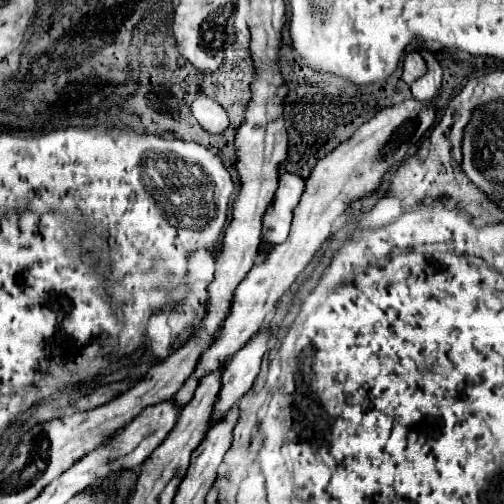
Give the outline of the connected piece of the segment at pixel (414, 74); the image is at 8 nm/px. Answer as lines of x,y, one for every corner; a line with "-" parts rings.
416,51
406,53
404,65
402,65
402,81
406,81
406,83
410,85
410,83
412,83
414,79
418,79
424,71
426,71
426,63
424,63
424,59
420,57
420,53
416,53

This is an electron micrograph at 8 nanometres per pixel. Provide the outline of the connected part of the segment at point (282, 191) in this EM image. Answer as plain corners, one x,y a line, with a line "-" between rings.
282,173
280,183
276,189
276,197
272,199
272,205
266,209
264,223
262,223
262,235
272,243
278,245
288,237
290,221
294,215
294,209
304,193
306,181
296,173

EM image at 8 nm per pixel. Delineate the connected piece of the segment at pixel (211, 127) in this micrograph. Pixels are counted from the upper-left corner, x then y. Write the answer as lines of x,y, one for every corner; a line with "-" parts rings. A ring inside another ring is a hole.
198,95
198,99
192,103
190,111
198,119
202,129
206,129
208,133
218,135
230,127
230,117
228,117
226,109
206,95

